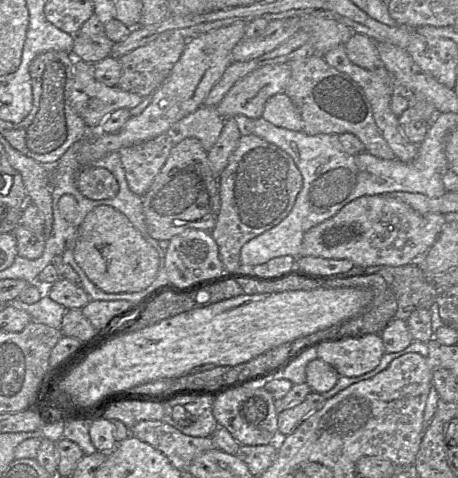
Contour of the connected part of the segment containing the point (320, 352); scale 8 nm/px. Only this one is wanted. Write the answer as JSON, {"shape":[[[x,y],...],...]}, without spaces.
{"shape":[[[379,334],[322,341],[316,351],[318,359],[333,367],[339,376],[349,378],[374,370],[385,353]]]}

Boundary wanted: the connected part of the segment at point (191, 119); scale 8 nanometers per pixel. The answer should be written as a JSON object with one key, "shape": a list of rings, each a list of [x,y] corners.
{"shape":[[[202,105],[195,112],[174,123],[168,129],[167,133],[174,145],[186,138],[197,138],[201,142],[203,148],[208,152],[217,142],[224,123],[225,119],[219,115],[216,107]]]}

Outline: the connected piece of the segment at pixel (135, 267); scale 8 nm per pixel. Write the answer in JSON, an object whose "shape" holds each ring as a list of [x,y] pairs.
{"shape":[[[100,205],[90,211],[78,227],[73,250],[76,263],[88,279],[105,293],[135,293],[146,289],[159,270],[157,251],[118,210]]]}

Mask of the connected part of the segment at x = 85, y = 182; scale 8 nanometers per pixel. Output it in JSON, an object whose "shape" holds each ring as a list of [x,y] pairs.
{"shape":[[[82,167],[75,182],[80,193],[91,200],[112,199],[119,192],[115,177],[103,167]]]}

